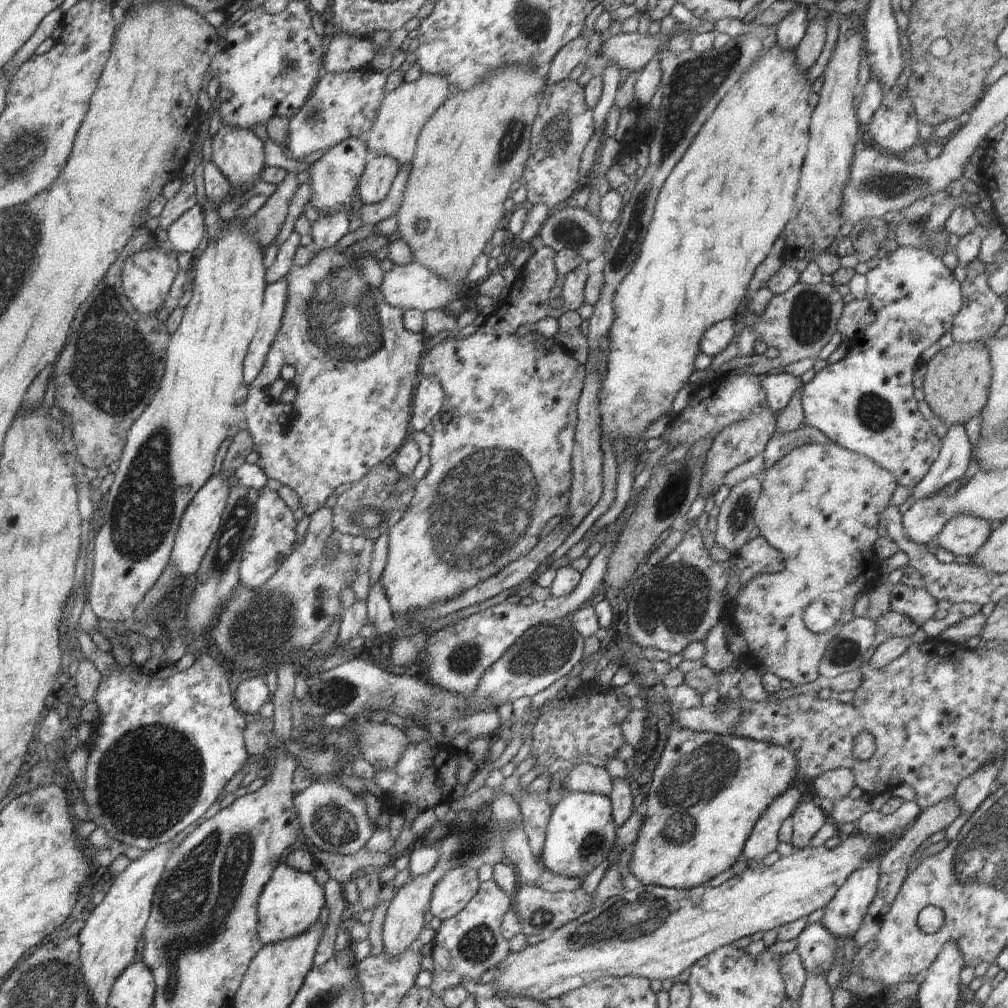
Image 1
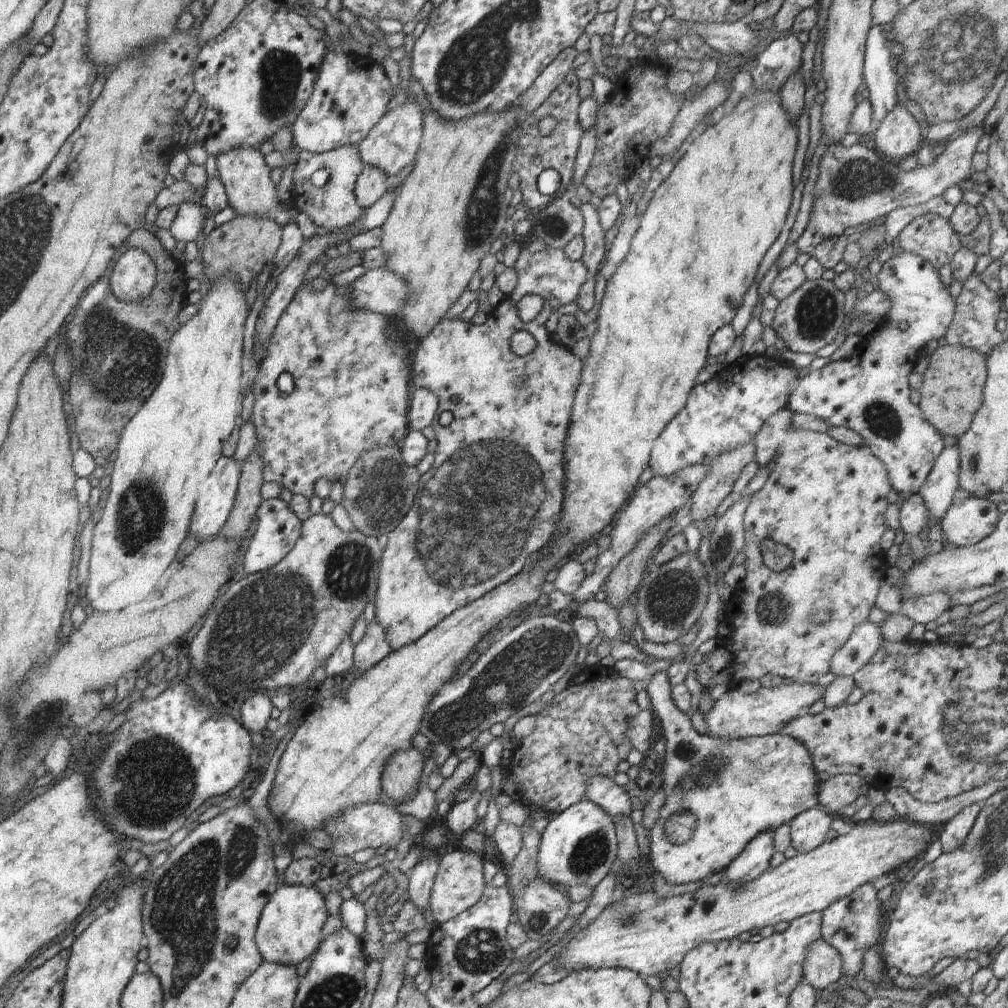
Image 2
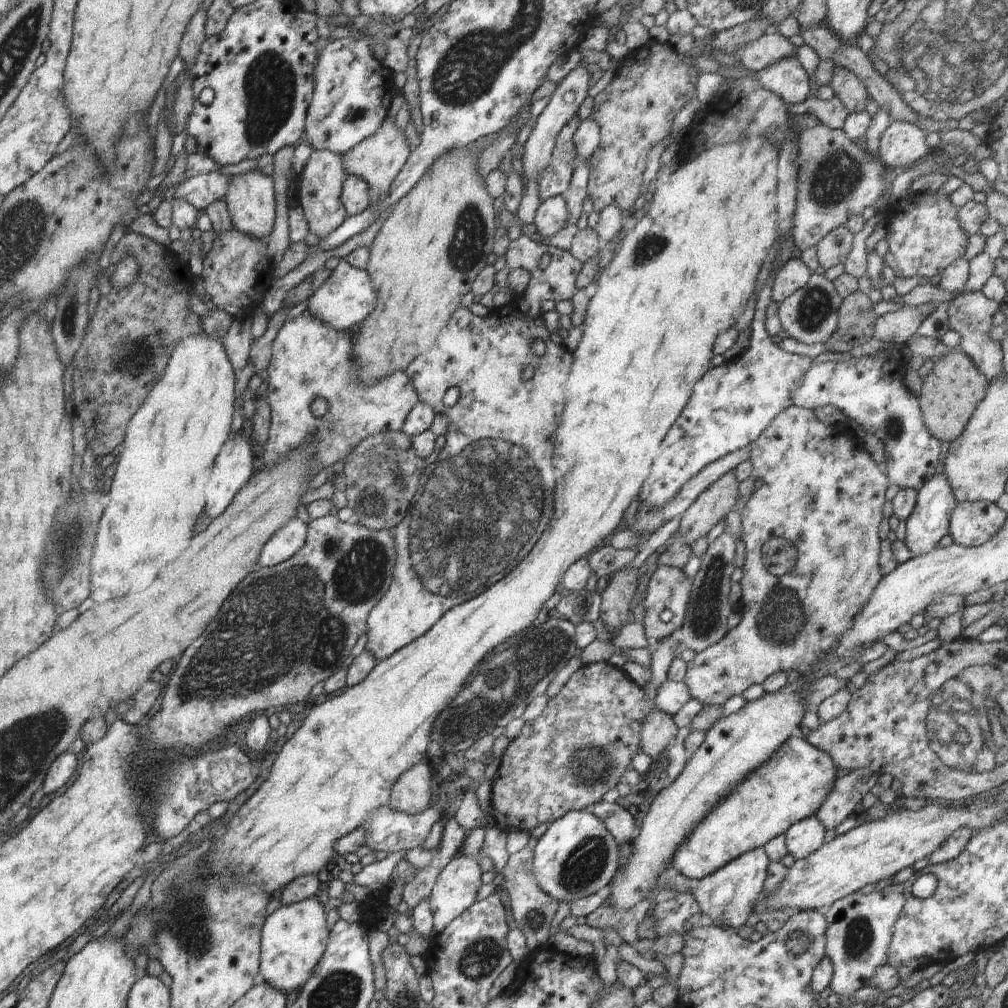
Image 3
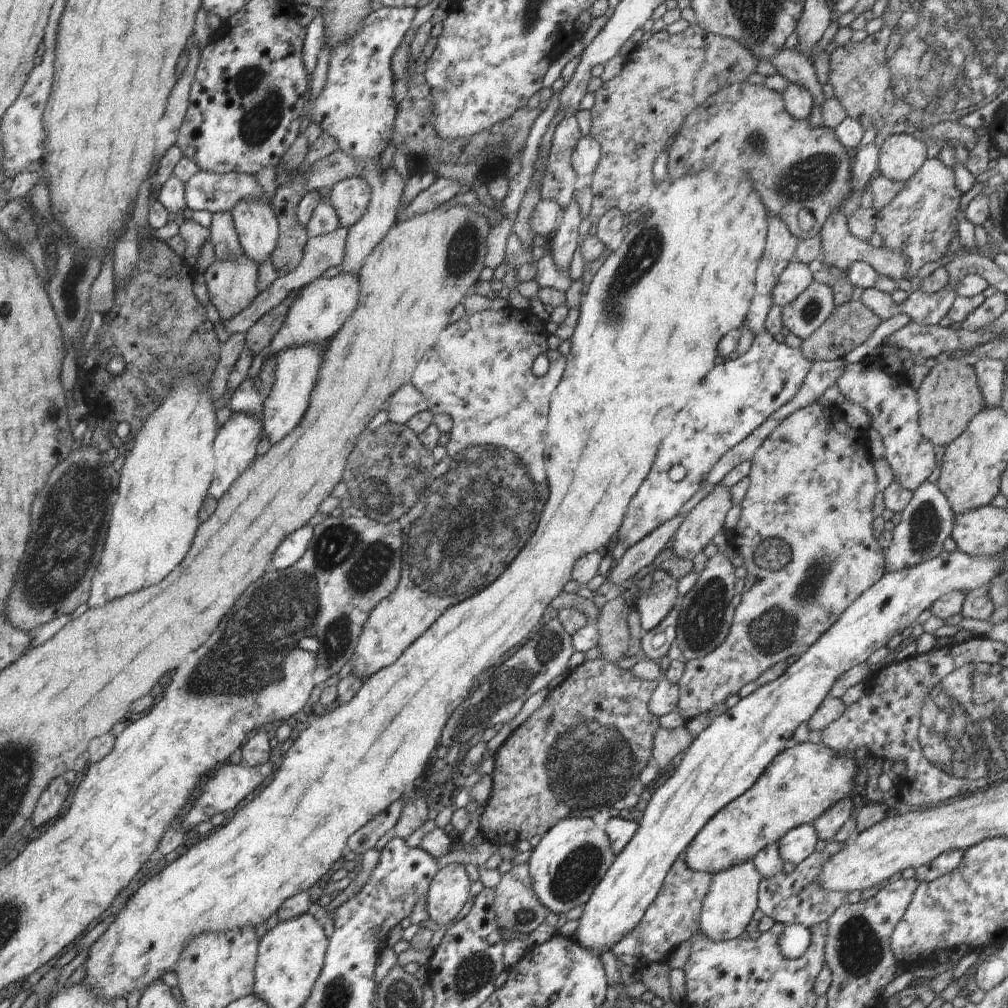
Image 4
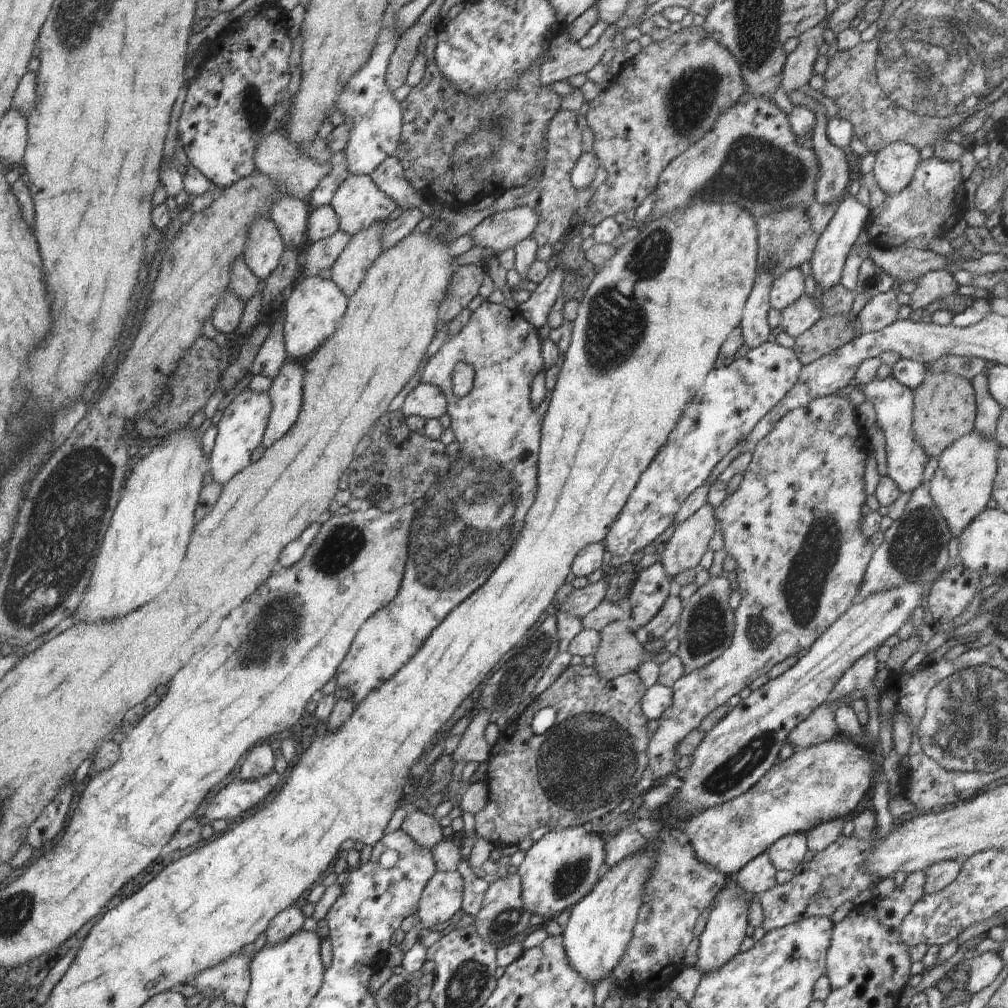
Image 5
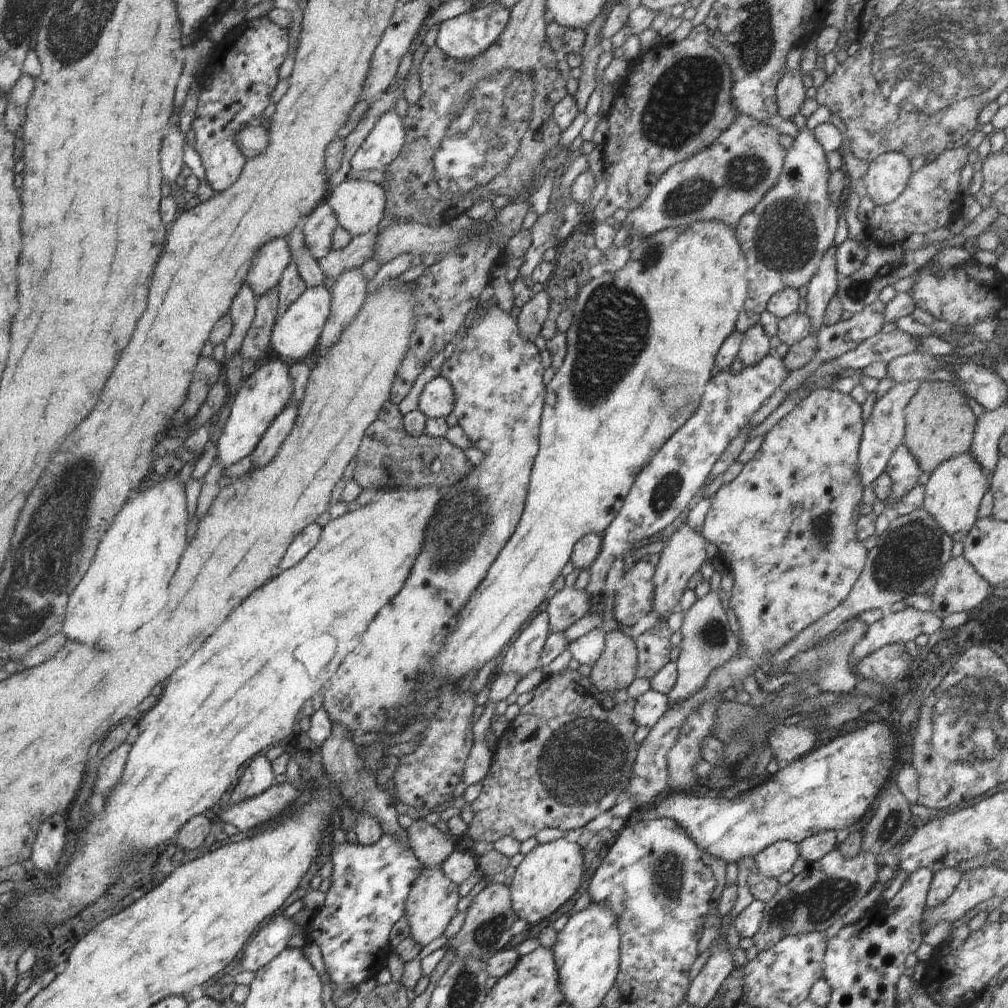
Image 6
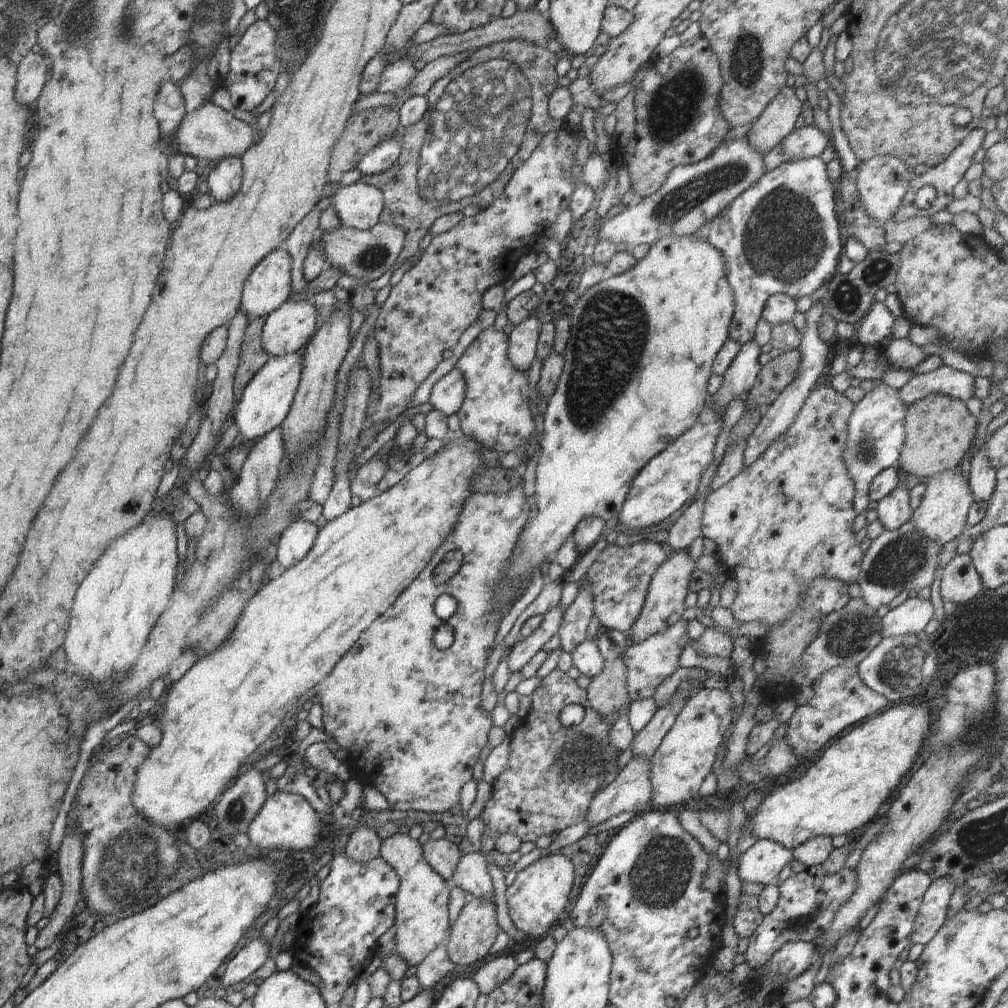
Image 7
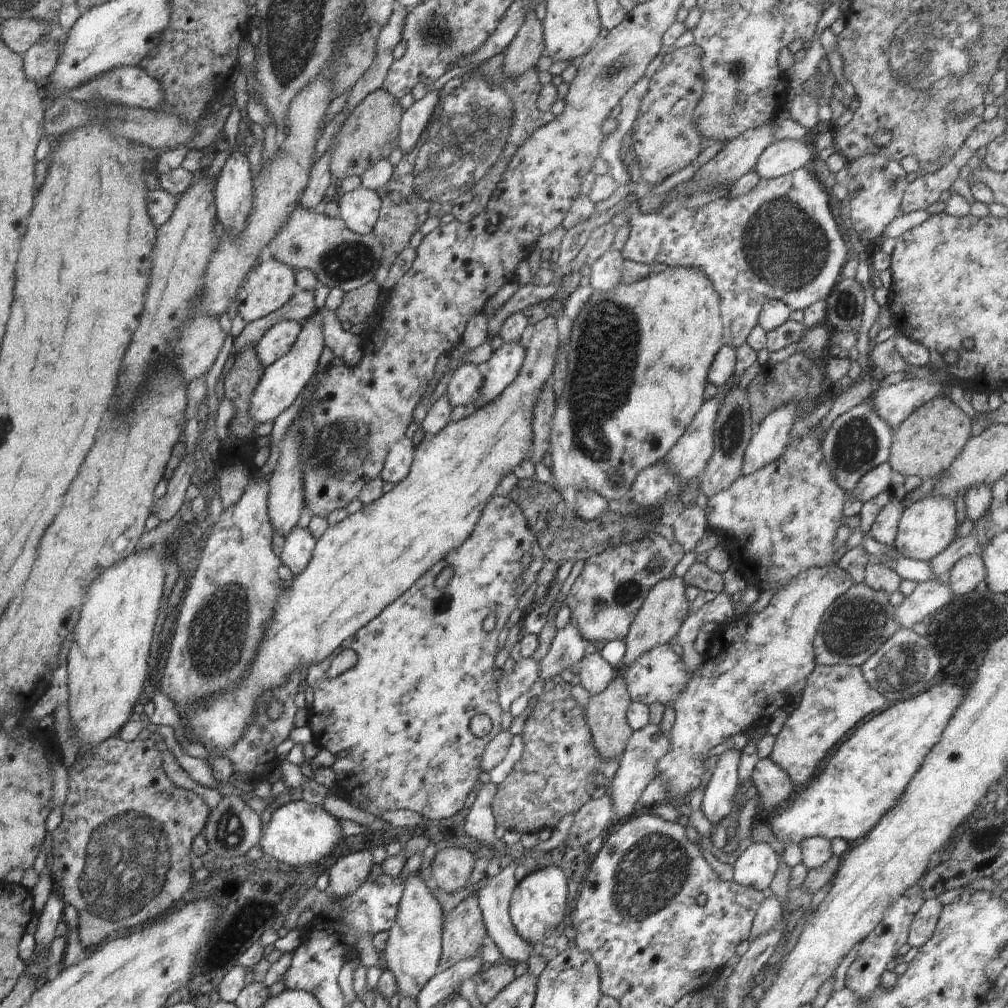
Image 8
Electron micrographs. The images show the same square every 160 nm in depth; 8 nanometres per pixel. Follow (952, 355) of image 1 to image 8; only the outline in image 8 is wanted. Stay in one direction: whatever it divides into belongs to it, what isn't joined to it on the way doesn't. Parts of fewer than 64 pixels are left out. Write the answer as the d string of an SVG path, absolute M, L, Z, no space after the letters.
M938 396L919 406L901 425L898 425L888 464L894 472L907 476L914 474L927 480L949 468L972 436L971 419L949 397Z

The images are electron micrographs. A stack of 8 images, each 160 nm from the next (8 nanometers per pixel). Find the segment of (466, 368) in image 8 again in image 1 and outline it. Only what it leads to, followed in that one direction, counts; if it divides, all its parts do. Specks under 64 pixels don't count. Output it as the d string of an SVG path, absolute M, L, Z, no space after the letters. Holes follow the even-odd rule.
M334 246L317 251L313 259L302 267L293 264L291 271L284 278L287 280L287 301L281 325L266 355L264 366L260 369L258 376L249 384L248 394L242 404L247 431L253 438L253 450L259 454L257 465L266 473L267 478L278 480L280 484L291 488L298 495L301 509L307 515L311 515L314 511L324 507L326 500L332 496L340 484L353 485L373 466L391 461L397 450L404 444L405 438L411 433L409 422L413 407L413 394L415 393L415 386L421 379L419 362L424 355L424 347L428 337L425 332L413 333L407 330L402 324L404 311L384 302L382 293L379 292L384 273L377 263L368 264L366 259L351 257L350 253L344 253L344 250L335 250ZM286 364L290 364L296 369L291 381L284 380L280 373ZM288 386L296 388L297 396L292 403L284 404L280 402L280 394Z

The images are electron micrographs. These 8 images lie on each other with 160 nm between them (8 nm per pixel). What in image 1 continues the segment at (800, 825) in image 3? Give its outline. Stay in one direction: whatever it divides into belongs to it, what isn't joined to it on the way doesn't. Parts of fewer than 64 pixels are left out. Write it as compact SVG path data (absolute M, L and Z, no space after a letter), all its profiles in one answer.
M799 800L795 811L791 814L793 820L791 844L796 849L804 849L809 846L813 836L828 820L824 813L818 801L802 802Z

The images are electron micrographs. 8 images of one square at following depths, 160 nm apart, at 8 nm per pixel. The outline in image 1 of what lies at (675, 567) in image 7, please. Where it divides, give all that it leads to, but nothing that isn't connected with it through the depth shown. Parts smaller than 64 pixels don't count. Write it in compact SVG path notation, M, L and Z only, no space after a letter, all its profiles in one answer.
M766 406L760 411L747 415L744 420L722 429L714 438L711 447L707 450L705 463L703 464L703 473L699 486L699 494L706 497L716 493L718 488L725 484L724 477L728 471L734 470L740 465L746 465L748 460L752 460L757 454L764 452L767 442L775 433L777 414Z

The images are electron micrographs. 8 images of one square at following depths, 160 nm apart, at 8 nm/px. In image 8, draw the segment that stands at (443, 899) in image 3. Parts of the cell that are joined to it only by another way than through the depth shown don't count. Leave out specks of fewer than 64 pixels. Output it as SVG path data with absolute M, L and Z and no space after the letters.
M420 870L406 878L403 895L397 908L398 914L389 930L389 939L385 946L387 970L395 976L401 1000L402 998L416 1000L424 985L438 974L438 961L443 947L444 912L419 874Z

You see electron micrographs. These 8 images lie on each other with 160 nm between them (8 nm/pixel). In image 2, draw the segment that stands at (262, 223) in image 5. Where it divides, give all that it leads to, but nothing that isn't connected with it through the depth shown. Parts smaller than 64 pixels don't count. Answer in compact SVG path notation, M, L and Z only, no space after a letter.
M240 147L218 155L215 158L219 179L225 186L228 204L234 209L237 216L241 217L266 217L277 222L283 227L294 216L289 216L289 211L283 209L275 184L270 178L271 168L266 165L264 155L254 147Z

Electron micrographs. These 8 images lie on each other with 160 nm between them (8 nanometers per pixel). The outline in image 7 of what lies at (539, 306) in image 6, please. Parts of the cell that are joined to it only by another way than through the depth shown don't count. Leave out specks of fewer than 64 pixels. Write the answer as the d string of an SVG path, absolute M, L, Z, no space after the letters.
M539 313L535 316L526 318L524 322L520 322L518 326L514 326L514 330L508 335L508 360L510 364L524 372L529 370L536 358L538 336L540 329L538 325L544 323L544 318Z

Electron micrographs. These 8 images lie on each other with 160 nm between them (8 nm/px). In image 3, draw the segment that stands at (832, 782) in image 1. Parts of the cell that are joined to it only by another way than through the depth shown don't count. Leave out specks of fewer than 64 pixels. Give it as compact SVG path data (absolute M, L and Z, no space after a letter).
M867 768L839 774L830 794L816 812L816 818L827 830L836 829L846 818L855 814L855 806L871 792L878 780L878 774Z

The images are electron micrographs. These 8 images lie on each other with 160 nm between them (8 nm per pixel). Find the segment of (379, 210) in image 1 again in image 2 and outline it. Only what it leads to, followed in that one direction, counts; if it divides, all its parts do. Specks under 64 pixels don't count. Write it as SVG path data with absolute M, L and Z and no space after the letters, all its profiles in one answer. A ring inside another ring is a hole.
M346 145L320 154L305 150L296 152L298 153L298 158L293 175L294 190L292 193L296 196L296 200L293 202L294 208L300 213L304 212L314 224L332 231L354 225L364 210L358 206L353 193L354 182L364 168L357 146ZM320 168L328 168L330 170L330 178L328 178L324 186L316 187L310 181L310 176L316 170L320 170Z

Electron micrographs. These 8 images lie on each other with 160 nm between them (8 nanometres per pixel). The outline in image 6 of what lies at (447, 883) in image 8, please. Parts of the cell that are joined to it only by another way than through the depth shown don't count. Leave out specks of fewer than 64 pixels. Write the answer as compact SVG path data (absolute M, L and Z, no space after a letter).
M423 819L414 821L406 830L409 847L425 868L440 868L454 852L450 836Z

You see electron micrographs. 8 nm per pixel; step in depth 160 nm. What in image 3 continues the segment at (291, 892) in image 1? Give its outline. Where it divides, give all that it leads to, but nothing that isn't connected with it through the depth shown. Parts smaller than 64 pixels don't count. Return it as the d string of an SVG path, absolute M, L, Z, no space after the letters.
M316 897L280 906L268 915L260 932L260 979L282 993L300 992L326 951L328 936L324 906Z

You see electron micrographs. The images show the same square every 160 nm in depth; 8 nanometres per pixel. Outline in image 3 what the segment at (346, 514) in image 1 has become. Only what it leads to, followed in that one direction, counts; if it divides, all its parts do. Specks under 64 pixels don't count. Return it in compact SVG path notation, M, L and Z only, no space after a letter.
M386 432L362 440L356 448L352 449L344 464L344 473L349 481L345 492L348 507L354 511L354 521L362 527L373 530L389 530L396 527L406 517L426 468L424 460L416 456L411 438L403 432Z

